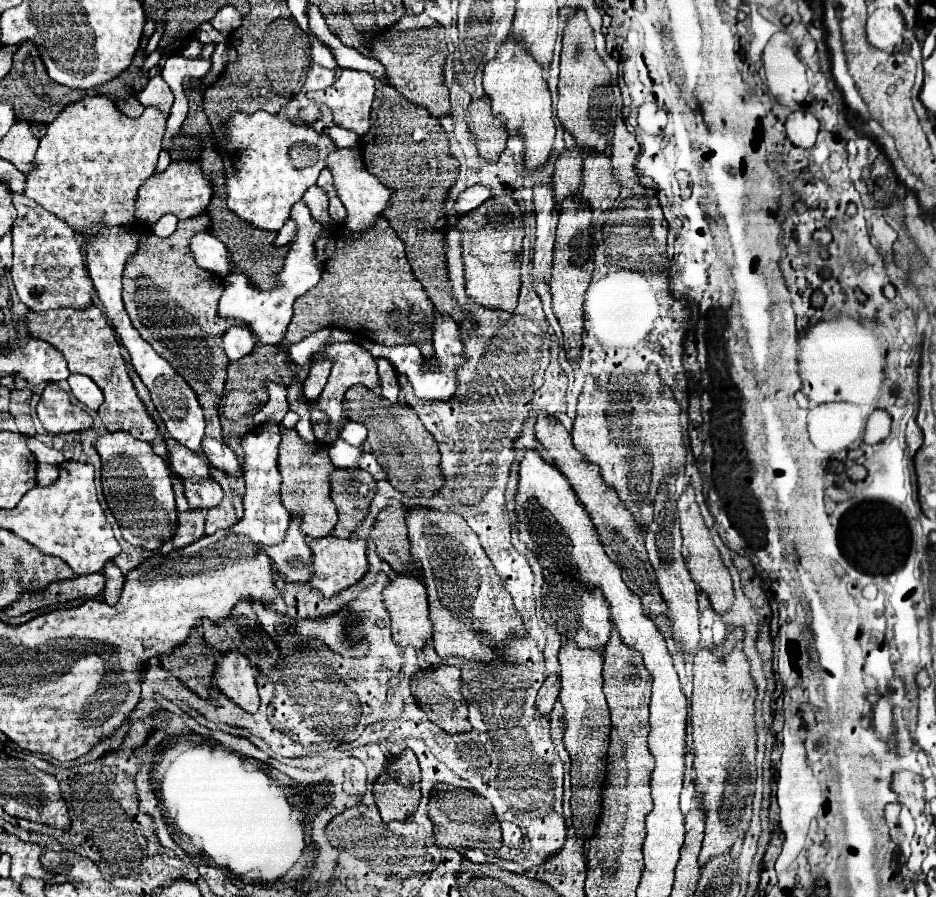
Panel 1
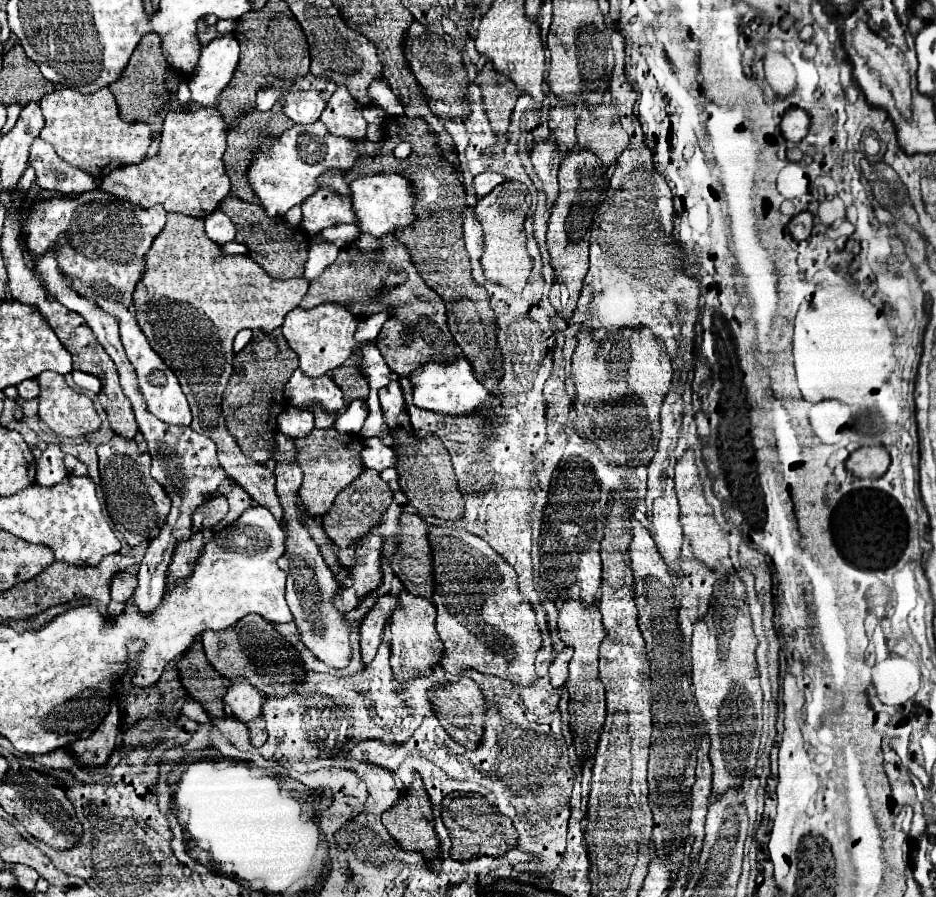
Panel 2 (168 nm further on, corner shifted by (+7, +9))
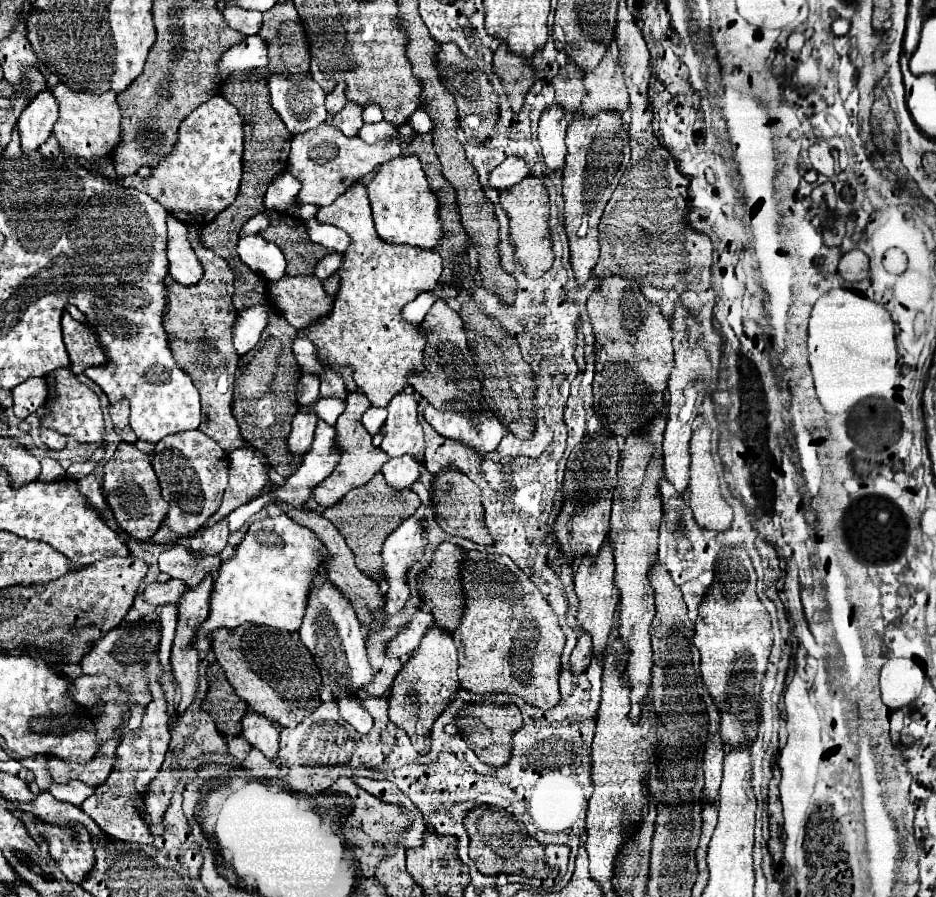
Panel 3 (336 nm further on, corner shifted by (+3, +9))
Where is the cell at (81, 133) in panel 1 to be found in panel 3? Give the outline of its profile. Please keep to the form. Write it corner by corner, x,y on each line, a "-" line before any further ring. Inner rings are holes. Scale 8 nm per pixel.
58,83
50,89
58,101
58,121
52,135
56,137
60,151
70,159
98,161
104,155
114,155
120,145
120,107
116,103
116,93
108,91
104,95
76,93
70,91
64,83

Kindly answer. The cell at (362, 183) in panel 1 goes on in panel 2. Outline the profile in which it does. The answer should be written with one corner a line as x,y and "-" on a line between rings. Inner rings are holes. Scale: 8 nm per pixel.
374,175
374,177
358,177
350,183
352,189
352,205
356,217
360,221
360,231
370,233
374,237
392,235
398,229
406,229
416,221
414,213
414,187
402,175

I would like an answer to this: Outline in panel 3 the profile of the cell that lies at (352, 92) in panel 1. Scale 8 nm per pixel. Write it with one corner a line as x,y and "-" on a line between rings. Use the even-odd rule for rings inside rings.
346,101
344,109
338,111
332,117
330,125
334,125
340,131
344,131
348,137
356,137
358,131
360,131
360,127
364,125
364,121
362,121
362,107
356,105
356,103
352,103
352,101

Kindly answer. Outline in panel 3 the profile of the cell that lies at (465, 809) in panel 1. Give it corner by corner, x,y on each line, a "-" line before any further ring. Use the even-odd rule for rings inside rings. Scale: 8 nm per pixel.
478,805
468,811
464,817
464,829
470,837
470,859
478,867
482,875
498,875
498,873
524,873
526,877
548,875
548,867
544,863
544,849
536,843
534,837
528,835
526,827
520,821
514,821
514,815
506,813
500,807

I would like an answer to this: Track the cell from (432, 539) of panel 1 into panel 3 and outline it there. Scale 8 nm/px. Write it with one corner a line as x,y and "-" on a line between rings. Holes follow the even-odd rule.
464,551
466,561
460,565
460,579
464,591
464,613
458,627
452,631
452,639
458,647
458,679
464,689
474,693
512,693
524,701
550,709
560,701
558,691
558,671
560,671
560,653
564,649
564,633
558,625
558,619
550,605
544,601
542,593
530,583
520,567
506,555
488,553
488,551

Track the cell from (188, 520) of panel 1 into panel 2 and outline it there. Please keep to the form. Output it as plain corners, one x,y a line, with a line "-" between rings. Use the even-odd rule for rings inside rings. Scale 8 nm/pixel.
194,533
190,539
186,541
180,541
180,545
176,547
176,553
172,557
172,563
170,563
170,583
176,583
176,577
190,577
192,575
192,569
194,569
194,563
198,561
200,553
202,553
202,547
206,545
206,539
204,539
204,533

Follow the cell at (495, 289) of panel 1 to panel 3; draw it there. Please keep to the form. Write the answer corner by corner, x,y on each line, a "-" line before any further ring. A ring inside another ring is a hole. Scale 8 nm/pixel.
526,177
518,185
508,187
500,193
500,205
510,219
510,241
514,245
516,261
522,265
522,271
530,279
538,279
554,261
550,231
548,231
548,191
538,177

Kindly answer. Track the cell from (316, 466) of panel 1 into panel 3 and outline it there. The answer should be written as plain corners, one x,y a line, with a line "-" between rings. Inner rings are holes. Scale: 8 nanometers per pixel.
356,391
356,393
348,393
348,397
346,397
346,409
344,409
344,413
338,417
338,421
336,421
336,425
334,425
334,429
336,429
334,447
342,453
342,457
340,457
338,465
334,467
332,475
326,477
322,483
318,483
318,485
312,489
312,497
316,499
316,503
318,503
320,507
332,507
332,505
336,505
350,489
368,483
368,481
374,477
374,473
380,471
382,463
384,463
386,457
388,457
380,447
374,447
374,445
372,445
372,437
368,435
368,431
366,431
366,429
362,427
362,423
360,423
360,417
362,417
362,413
364,413
368,407
370,407
370,401
366,399
366,395
362,395
362,393
358,393
358,391

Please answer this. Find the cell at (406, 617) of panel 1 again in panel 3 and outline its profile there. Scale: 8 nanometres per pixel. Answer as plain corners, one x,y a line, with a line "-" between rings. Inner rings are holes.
434,625
422,637
420,645
410,653
410,659
404,663
404,667
398,671
392,683
388,715
392,723
404,727
404,731
410,735
414,747
420,753
428,751
428,735
434,719
460,689
456,669
458,669
458,653
454,641
450,639
448,631

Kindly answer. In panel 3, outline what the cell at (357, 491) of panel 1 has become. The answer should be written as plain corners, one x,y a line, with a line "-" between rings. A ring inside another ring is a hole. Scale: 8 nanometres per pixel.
376,473
366,485
352,489
334,507
324,509
322,515
330,519
340,531
340,535
346,539
348,547
356,557
356,565
362,569
362,573
382,581
382,557
380,557
382,543
386,535
390,535
390,531
394,531
394,527
398,527
402,519
414,515
418,507
420,497
414,491
396,491
382,479
380,473

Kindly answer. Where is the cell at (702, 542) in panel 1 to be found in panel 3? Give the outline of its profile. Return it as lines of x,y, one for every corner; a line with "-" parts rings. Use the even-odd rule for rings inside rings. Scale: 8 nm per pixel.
702,425
700,429
694,431
692,441
690,441
690,507
694,513
696,523
702,529
712,529
716,533
726,533
732,525
732,507
722,499
720,495
720,485
718,485
718,475
716,467
710,455
710,427

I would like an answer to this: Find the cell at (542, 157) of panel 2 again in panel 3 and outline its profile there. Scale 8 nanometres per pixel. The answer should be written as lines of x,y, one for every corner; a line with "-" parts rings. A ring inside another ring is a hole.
558,105
548,107
540,117
538,141
540,141
540,147
542,147
544,165
550,171
560,171
564,167
564,157
566,157
564,135
566,135
566,127
568,127
566,113

